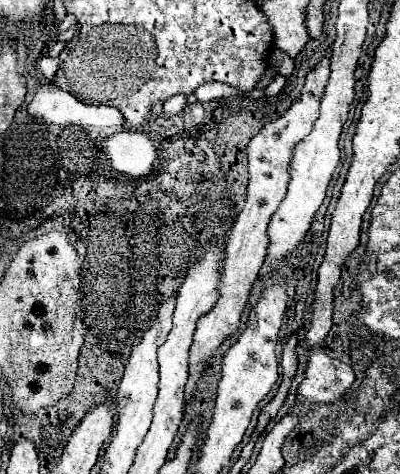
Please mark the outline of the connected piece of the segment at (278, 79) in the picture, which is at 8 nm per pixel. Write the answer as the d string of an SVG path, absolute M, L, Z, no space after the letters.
M278 74L272 81L264 90L267 97L278 95L284 88L284 85L286 85L287 79L283 75Z

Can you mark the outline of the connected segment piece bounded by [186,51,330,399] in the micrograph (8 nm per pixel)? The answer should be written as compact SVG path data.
M330 51L322 57L322 61L306 75L306 83L302 89L300 99L278 119L266 123L258 135L254 135L248 143L248 167L250 167L250 183L248 183L248 195L246 205L242 213L238 215L228 241L226 241L226 259L222 269L222 283L220 283L220 297L216 305L210 309L210 313L202 315L198 319L198 329L194 333L194 343L190 347L190 379L186 383L186 399L194 393L194 385L200 379L200 373L204 369L204 363L208 357L214 355L214 351L220 347L220 343L230 337L238 325L242 309L248 301L250 287L254 279L258 277L258 271L264 263L264 255L268 249L268 223L270 217L276 213L278 205L286 197L286 185L290 181L288 177L288 165L292 161L294 147L312 131L312 125L318 117L320 109L320 97L324 93L326 81L330 73Z

